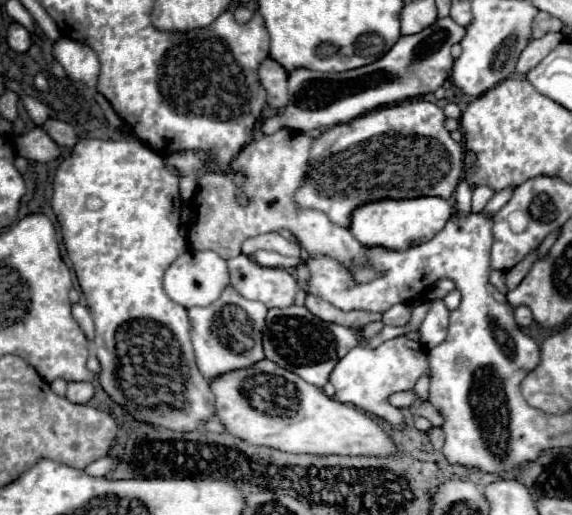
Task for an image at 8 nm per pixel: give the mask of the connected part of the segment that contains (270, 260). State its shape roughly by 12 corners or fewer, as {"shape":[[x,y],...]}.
{"shape":[[256,251],[256,263],[262,267],[284,267],[284,255]]}

